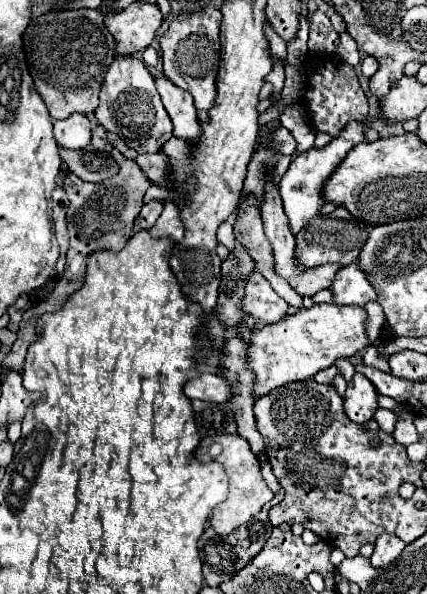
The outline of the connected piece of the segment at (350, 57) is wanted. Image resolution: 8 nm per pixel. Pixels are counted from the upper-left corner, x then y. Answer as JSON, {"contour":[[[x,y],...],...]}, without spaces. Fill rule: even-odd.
{"contour":[[[340,33],[340,45],[336,49],[336,53],[352,67],[356,67],[360,63],[360,53],[358,53],[358,47],[356,47],[356,41],[352,39],[352,35],[348,33]]]}

